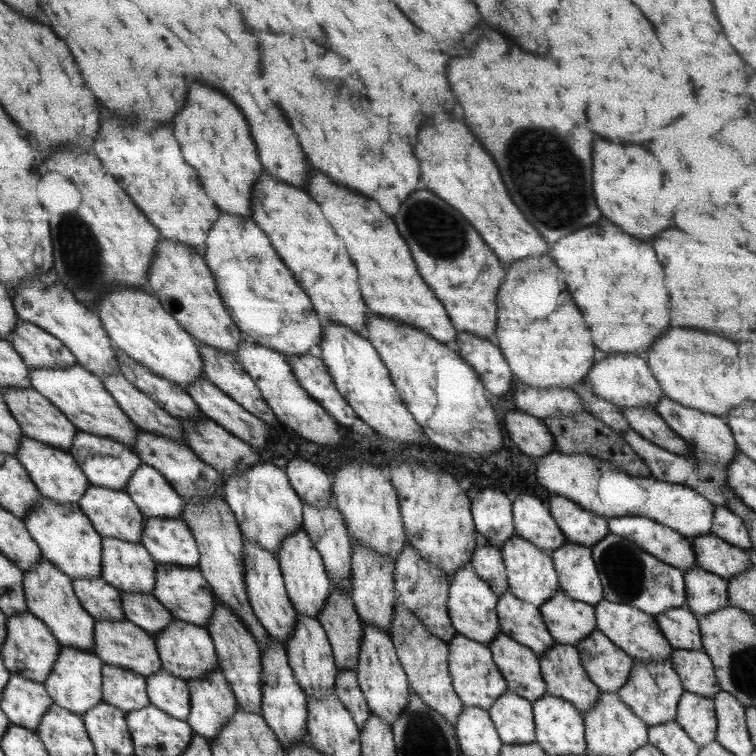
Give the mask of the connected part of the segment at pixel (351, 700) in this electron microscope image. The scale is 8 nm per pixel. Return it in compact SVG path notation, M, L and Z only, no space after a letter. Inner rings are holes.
M338 670L334 695L351 715L357 730L363 730L365 721L370 717L370 712L365 704L363 693L358 687L355 671Z

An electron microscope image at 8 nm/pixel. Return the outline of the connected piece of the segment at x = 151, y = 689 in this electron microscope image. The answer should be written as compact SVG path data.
M158 670L146 677L146 695L149 705L154 706L177 720L187 720L190 711L190 694L187 682Z

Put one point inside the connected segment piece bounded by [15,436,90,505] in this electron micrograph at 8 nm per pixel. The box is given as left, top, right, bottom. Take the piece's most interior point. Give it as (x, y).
(56, 475)

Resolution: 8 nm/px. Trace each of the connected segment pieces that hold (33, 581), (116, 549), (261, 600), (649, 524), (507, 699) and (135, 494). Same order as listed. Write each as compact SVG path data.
M40 558L33 569L22 573L21 588L24 590L28 612L49 629L59 647L92 654L94 620L77 600L71 588L71 579L44 558Z
M101 537L100 578L120 593L152 594L155 563L143 546Z
M241 536L241 544L243 544L244 551L243 570L245 573L243 573L243 578L245 578L251 610L269 637L285 648L285 641L291 637L291 633L296 627L296 612L286 595L277 557L247 543L243 536Z
M636 515L614 517L607 521L610 534L633 542L641 551L683 572L693 569L695 557L691 540L667 526Z
M506 690L486 711L502 744L534 742L531 702Z
M141 463L129 477L125 492L144 519L181 519L183 499L152 466Z

